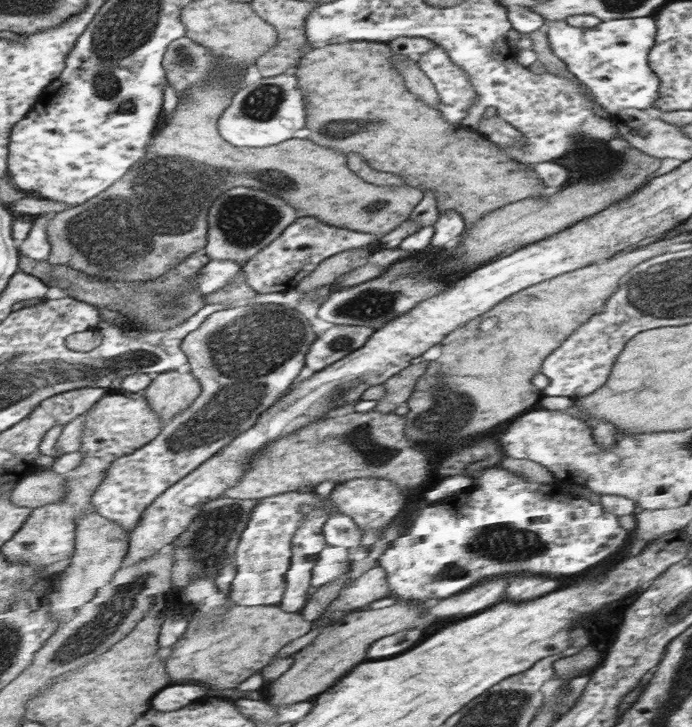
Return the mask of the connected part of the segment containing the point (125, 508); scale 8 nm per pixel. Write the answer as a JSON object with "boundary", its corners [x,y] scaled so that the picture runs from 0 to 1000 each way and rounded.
{"boundary":[[[386,418],[382,424],[332,422],[303,432],[298,442],[270,459],[262,472],[263,481],[272,486],[277,499],[277,513],[289,523],[292,542],[277,552],[272,564],[266,563],[237,583],[225,604],[185,626],[168,630],[147,669],[136,678],[133,691],[142,699],[140,703],[176,722],[182,735],[191,733],[191,728],[204,718],[205,707],[210,707],[223,686],[303,634],[306,627],[327,616],[327,611],[341,605],[341,600],[367,587],[376,572],[393,560],[400,549],[408,547],[442,506],[442,488],[455,468],[460,468],[460,457],[454,457],[448,435],[442,435],[442,429],[431,429],[413,421]]]}

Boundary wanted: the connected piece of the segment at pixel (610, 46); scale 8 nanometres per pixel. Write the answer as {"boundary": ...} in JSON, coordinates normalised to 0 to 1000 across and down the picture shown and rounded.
{"boundary":[[[947,23],[867,29],[857,39],[831,39],[818,28],[788,26],[788,33],[798,72],[884,161],[905,149],[936,151],[951,140],[954,110],[938,88],[938,74],[949,55]]]}

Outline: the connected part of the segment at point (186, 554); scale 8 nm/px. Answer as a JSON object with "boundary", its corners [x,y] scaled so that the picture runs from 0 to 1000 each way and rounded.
{"boundary":[[[318,682],[292,697],[292,703],[269,726],[269,732],[250,746],[253,755],[247,792],[250,807],[269,809],[275,806],[277,798],[289,798],[289,795],[311,798],[318,784],[338,772],[347,736],[361,715],[367,695],[370,686],[350,688]]]}

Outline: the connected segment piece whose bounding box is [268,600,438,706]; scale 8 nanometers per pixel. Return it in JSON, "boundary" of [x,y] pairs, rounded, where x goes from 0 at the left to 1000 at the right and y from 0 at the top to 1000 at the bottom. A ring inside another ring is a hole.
{"boundary":[[[581,825],[575,827],[575,831],[552,836],[552,839],[520,836],[497,846],[478,862],[468,864],[458,878],[435,895],[422,901],[425,911],[422,919],[413,924],[413,930],[408,930],[390,941],[393,960],[387,966],[393,971],[416,971],[416,968],[428,968],[428,966],[442,966],[451,957],[465,955],[468,949],[480,946],[500,924],[506,924],[514,913],[520,913],[526,908],[526,897],[535,891],[538,883],[543,883],[555,875],[581,869],[581,867],[595,867],[595,864],[607,864],[607,861],[616,864],[616,861],[627,858],[633,850],[616,845],[616,839],[624,834],[630,834],[630,831]],[[480,872],[483,872],[483,880],[480,880]],[[480,891],[483,891],[483,902],[480,902]]]}

